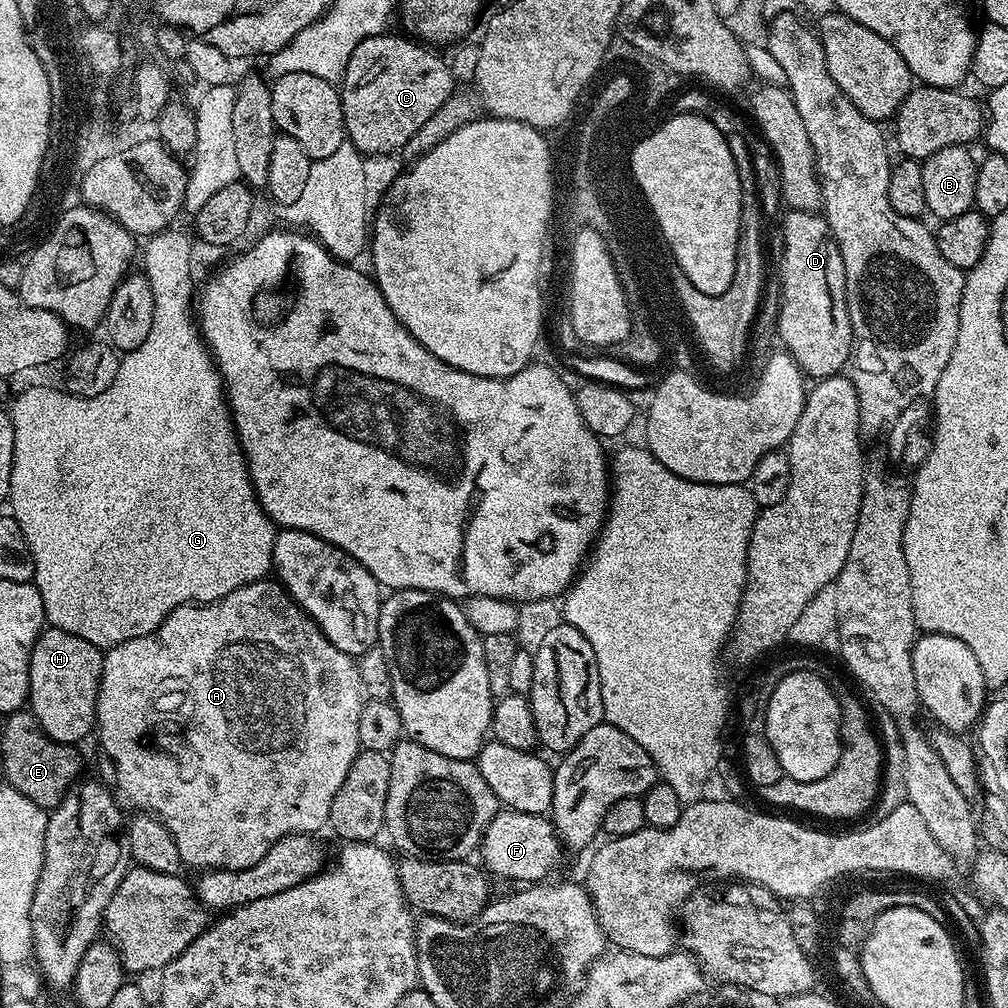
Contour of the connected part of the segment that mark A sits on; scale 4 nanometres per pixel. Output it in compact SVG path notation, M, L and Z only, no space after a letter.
M265 578L250 582L212 604L178 606L164 619L162 626L158 626L158 630L107 649L96 699L95 731L98 736L100 732L100 744L116 767L115 787L124 791L125 798L136 810L163 820L166 830L170 830L174 838L174 846L178 846L181 865L188 867L189 864L195 870L246 870L261 860L262 854L266 854L278 838L289 836L292 832L316 834L320 827L323 829L327 825L334 794L338 794L338 786L342 786L346 774L350 774L354 758L362 751L358 718L365 703L356 660L338 650L338 646L322 634L315 620L305 614L283 584Z

